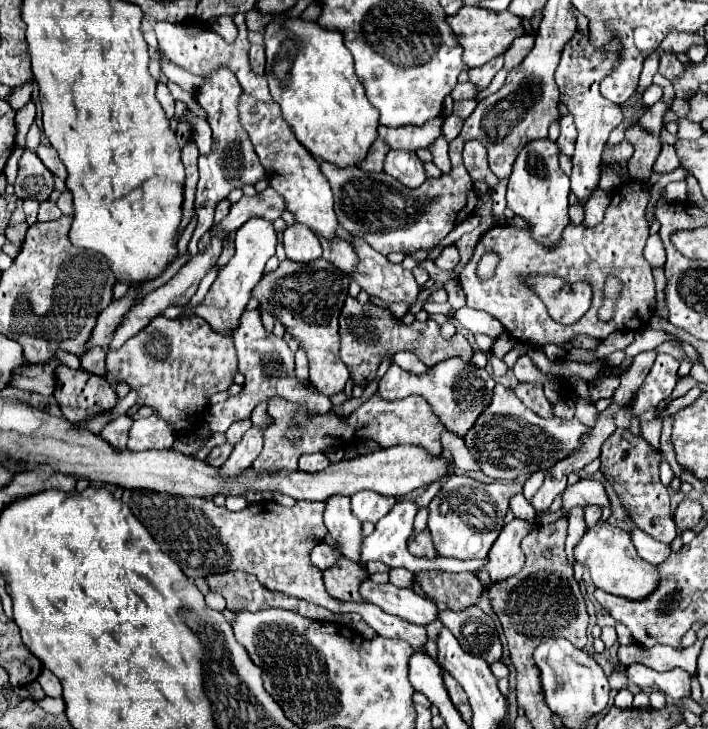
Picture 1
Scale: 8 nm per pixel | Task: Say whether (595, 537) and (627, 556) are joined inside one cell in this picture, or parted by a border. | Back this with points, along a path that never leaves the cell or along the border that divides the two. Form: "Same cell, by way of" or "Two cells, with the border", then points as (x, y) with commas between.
Same cell, by way of (608, 555)

